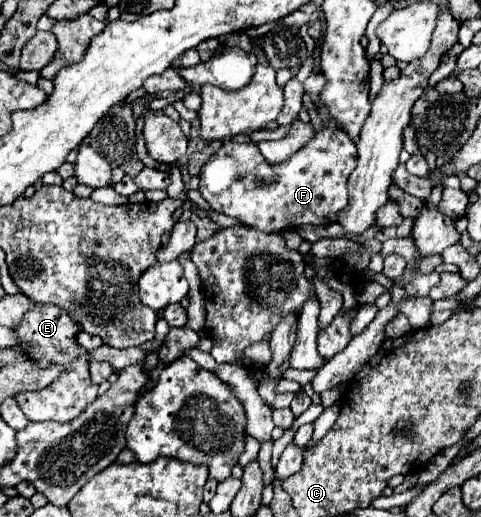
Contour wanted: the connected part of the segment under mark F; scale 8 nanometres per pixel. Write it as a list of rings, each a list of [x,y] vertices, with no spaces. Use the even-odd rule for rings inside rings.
[[[326,125],[322,133],[314,135],[314,141],[322,141],[324,147],[312,149],[310,141],[282,165],[268,165],[254,143],[224,141],[200,171],[200,193],[214,211],[264,233],[296,229],[306,223],[328,225],[338,209],[346,207],[346,181],[354,171],[358,155],[352,139],[334,125]]]

